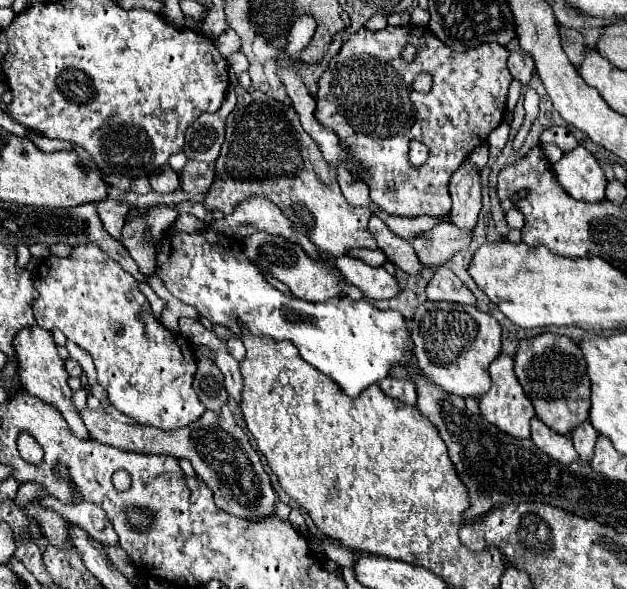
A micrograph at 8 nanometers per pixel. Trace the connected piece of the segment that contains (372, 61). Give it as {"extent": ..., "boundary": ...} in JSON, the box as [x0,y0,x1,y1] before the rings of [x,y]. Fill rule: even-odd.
{"extent":[317,25,513,217],"boundary":[[[387,25],[383,31],[359,29],[343,43],[341,51],[331,59],[327,73],[319,79],[317,119],[323,125],[329,125],[339,135],[341,143],[349,147],[353,155],[365,165],[365,181],[375,205],[391,215],[401,217],[445,217],[451,209],[447,185],[453,171],[469,157],[475,147],[487,141],[489,133],[503,121],[507,113],[507,91],[513,81],[507,69],[507,55],[509,51],[499,43],[479,45],[465,53],[457,53],[433,37],[427,27],[417,25]],[[405,43],[417,47],[417,57],[413,63],[407,63],[399,57]],[[421,71],[429,71],[433,75],[433,89],[429,93],[417,93],[411,87],[415,75]],[[411,139],[417,139],[429,147],[429,159],[421,167],[411,167],[407,161]]]}

